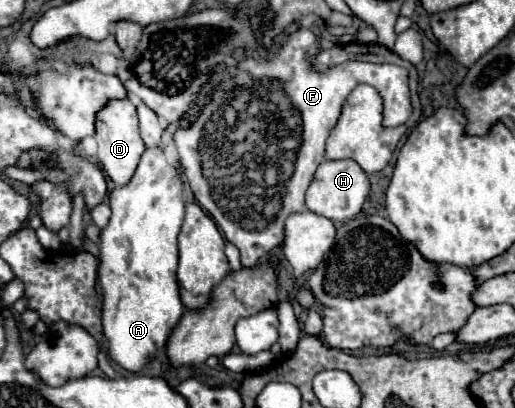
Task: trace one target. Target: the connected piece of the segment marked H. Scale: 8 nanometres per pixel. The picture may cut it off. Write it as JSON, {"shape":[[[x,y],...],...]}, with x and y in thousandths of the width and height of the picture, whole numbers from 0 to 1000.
{"shape":[[[629,392],[617,407],[610,441],[594,466],[594,505],[602,520],[621,525],[645,544],[680,539],[703,515],[715,471],[718,471],[715,426],[687,392]]]}

